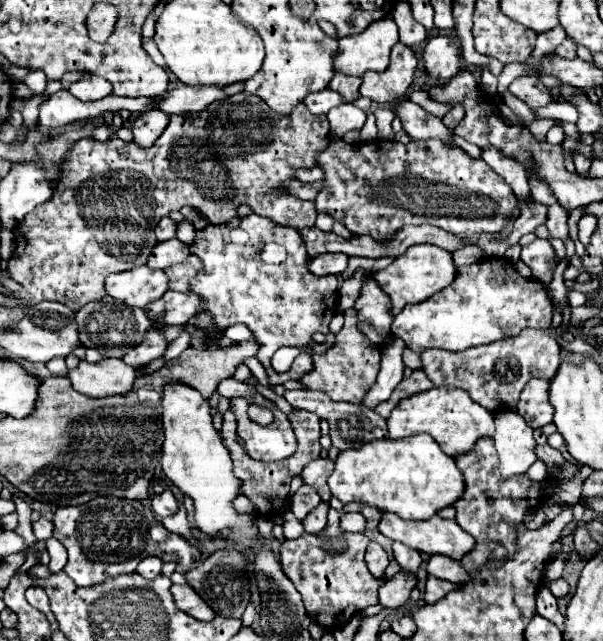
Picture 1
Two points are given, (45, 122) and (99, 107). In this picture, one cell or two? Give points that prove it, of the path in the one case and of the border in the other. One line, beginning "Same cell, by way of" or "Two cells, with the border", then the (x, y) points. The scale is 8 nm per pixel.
Same cell, by way of (45, 114)

